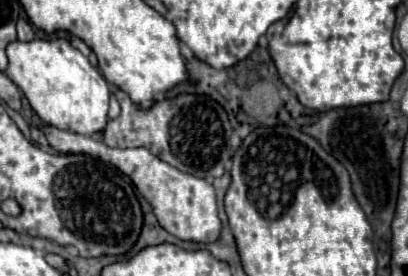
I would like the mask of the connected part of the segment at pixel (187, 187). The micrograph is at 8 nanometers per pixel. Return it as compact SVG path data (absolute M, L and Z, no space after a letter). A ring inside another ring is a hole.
M42 127L48 135L48 143L60 151L60 153L88 153L96 159L102 159L106 163L112 163L118 167L124 175L132 179L140 195L152 205L154 215L158 223L172 235L184 241L198 241L198 243L212 243L220 235L220 217L218 217L218 207L216 207L216 193L214 187L200 177L188 175L164 161L160 161L156 155L152 155L144 147L136 149L118 149L118 147L108 147L102 139L88 137L88 135L78 135L72 131L62 131L56 127Z

